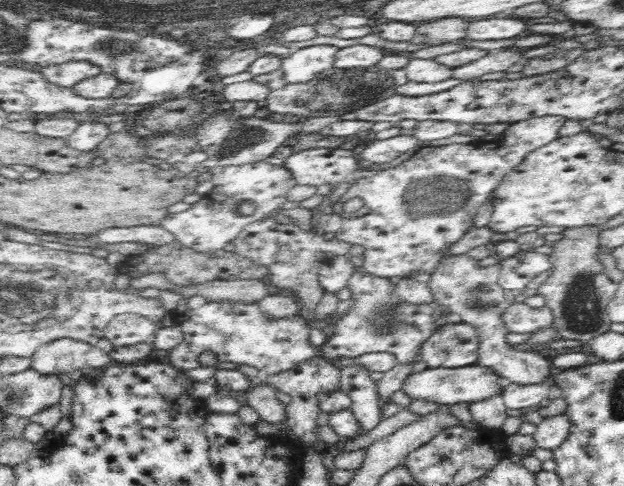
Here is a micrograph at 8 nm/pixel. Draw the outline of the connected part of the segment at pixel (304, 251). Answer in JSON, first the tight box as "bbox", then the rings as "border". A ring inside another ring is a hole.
{"bbox":[233,217,352,309],"border":[[[268,217],[246,225],[233,239],[233,243],[234,252],[268,269],[265,282],[272,291],[278,288],[287,289],[291,295],[299,299],[299,305],[307,309],[315,309],[316,303],[325,294],[324,289],[318,284],[318,271],[326,260],[325,255],[328,253],[347,255],[352,246],[347,242],[341,243],[336,237],[324,240],[313,231],[303,231],[295,224],[281,224]]]}

